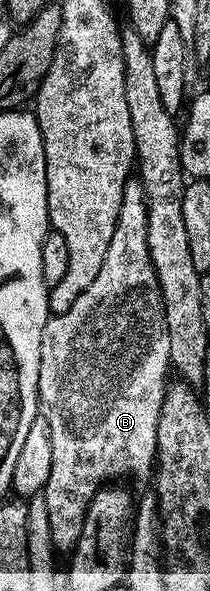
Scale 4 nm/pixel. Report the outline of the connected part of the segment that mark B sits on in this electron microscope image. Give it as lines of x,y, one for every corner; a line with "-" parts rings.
128,179
123,185
117,227
113,227
113,239
109,239
109,251
105,251
101,272
85,291
81,291
77,303
73,303
69,311
48,316
41,339
39,408
49,423
49,439
53,439
53,471
49,471
41,496
49,507
49,531
56,550
74,549
83,530
87,508
98,489
116,479
123,479
119,477
152,480
157,460
157,423
170,369
165,307
149,259
145,187
138,179

